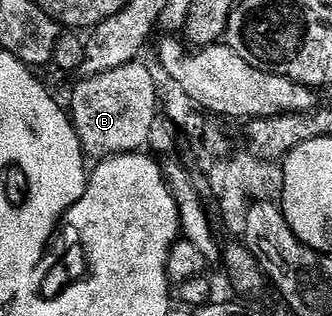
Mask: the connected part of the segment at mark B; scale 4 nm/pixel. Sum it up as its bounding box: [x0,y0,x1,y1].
[69,60,157,160]

